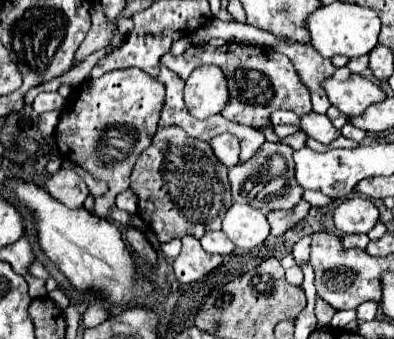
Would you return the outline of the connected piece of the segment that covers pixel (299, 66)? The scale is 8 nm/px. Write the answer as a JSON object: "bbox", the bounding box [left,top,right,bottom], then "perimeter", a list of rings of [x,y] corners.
{"bbox":[273,44,337,114],"perimeter":[[[291,44],[291,46],[273,46],[277,52],[287,54],[289,60],[293,62],[301,82],[309,88],[311,92],[311,102],[313,110],[319,114],[325,114],[329,108],[329,98],[325,88],[321,86],[327,78],[333,76],[337,70],[329,60],[325,60],[311,44]]]}

